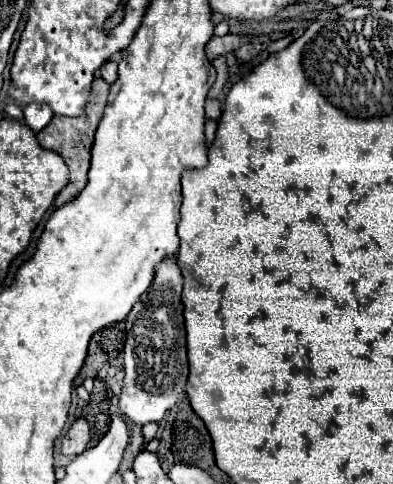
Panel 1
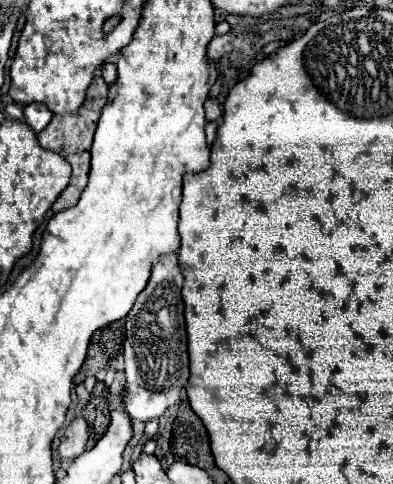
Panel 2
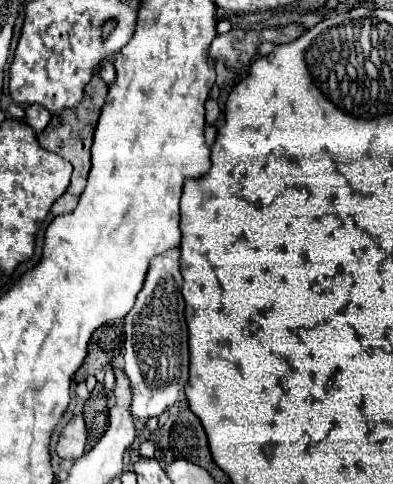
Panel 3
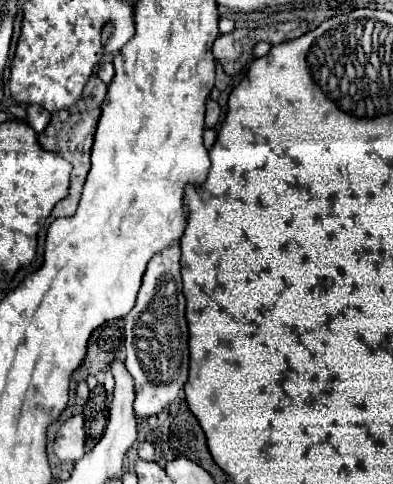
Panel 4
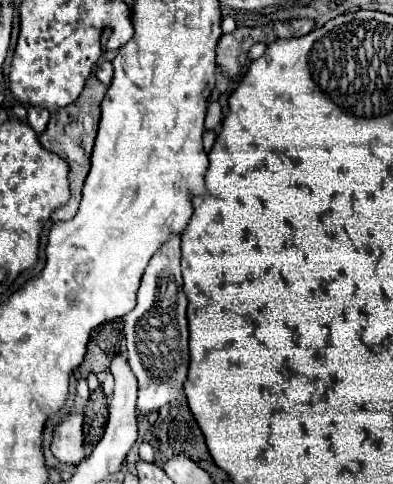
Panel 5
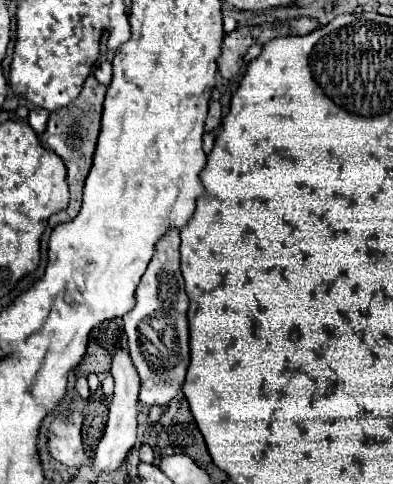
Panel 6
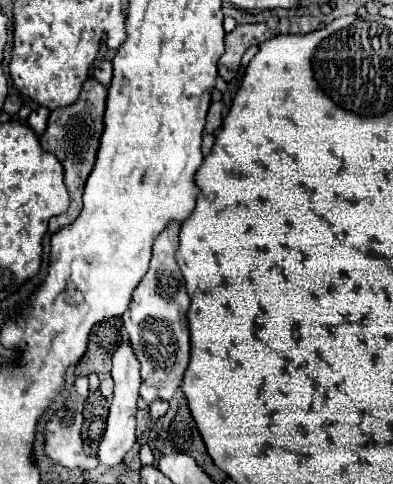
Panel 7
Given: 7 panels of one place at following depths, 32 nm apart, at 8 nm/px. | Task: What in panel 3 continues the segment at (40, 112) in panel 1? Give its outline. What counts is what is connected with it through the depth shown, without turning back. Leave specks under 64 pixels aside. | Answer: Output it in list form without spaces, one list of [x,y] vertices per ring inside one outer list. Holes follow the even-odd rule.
[[[40,104],[26,106],[26,122],[34,128],[36,134],[40,134],[48,126],[50,118],[52,118],[52,114],[44,106],[40,106]]]

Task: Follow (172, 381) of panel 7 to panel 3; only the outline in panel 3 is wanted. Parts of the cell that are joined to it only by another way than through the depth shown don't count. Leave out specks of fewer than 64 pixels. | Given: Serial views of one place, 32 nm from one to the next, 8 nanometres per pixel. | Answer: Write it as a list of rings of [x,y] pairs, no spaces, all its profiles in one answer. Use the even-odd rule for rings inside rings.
[[[174,248],[152,260],[144,288],[140,290],[134,308],[124,318],[124,372],[132,388],[130,412],[134,418],[146,420],[152,416],[160,416],[178,400],[188,382],[188,332],[184,322],[184,298],[180,290],[180,250]]]

